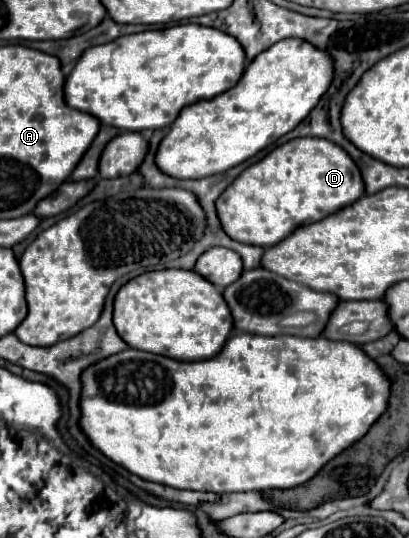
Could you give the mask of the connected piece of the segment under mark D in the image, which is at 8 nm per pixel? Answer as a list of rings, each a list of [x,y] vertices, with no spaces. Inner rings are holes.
[[[303,137],[275,147],[265,159],[245,169],[219,197],[217,209],[231,239],[257,247],[273,247],[295,229],[317,223],[365,195],[359,167],[345,149],[327,139]]]

